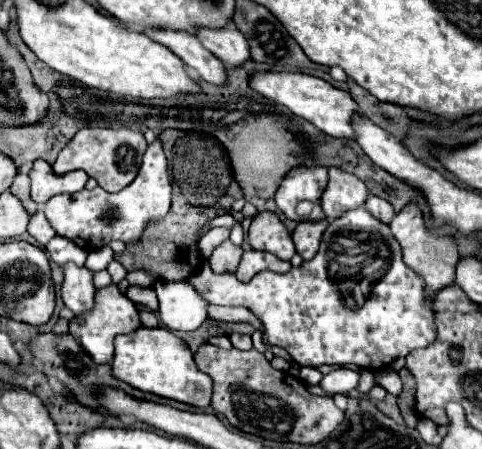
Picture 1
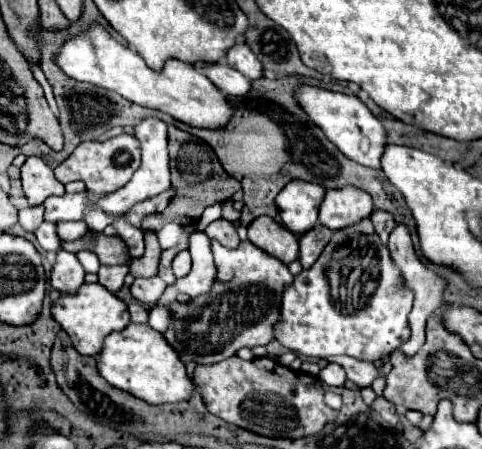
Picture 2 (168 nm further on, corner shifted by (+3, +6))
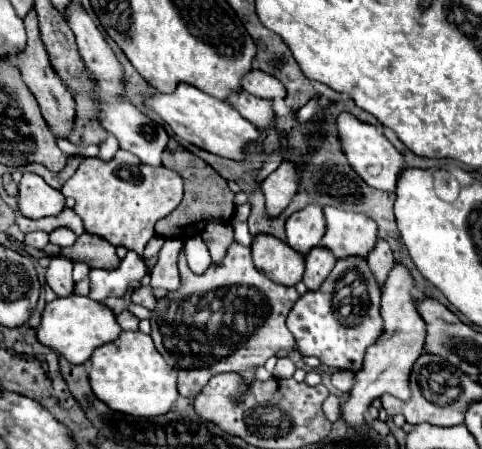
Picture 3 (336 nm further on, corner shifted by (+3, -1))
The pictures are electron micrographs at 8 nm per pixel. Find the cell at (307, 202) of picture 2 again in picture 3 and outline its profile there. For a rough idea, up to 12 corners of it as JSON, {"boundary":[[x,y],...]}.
{"boundary":[[318,204],[286,220],[286,242],[300,254],[318,246],[326,220]]}

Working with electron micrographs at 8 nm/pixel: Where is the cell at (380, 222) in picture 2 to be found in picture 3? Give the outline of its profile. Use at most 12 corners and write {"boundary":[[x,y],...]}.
{"boundary":[[378,238],[368,264],[382,286],[394,264],[390,244]]}

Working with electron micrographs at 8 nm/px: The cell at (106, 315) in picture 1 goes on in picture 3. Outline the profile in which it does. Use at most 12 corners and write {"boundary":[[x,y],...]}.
{"boundary":[[88,298],[46,304],[38,340],[72,364],[114,342],[116,314]]}

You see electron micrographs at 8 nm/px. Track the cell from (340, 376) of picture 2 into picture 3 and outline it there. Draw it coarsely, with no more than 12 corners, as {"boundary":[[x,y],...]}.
{"boundary":[[346,370],[330,376],[332,386],[340,392],[350,392],[352,374]]}

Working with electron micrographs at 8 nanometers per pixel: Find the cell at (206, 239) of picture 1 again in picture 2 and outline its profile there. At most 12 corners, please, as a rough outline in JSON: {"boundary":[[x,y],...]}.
{"boundary":[[212,241],[208,297],[170,307],[182,363],[274,339],[286,265]]}

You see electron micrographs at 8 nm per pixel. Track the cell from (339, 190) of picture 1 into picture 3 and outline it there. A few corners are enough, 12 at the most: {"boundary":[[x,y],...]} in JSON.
{"boundary":[[324,206],[322,246],[336,258],[364,256],[378,240],[362,212]]}

